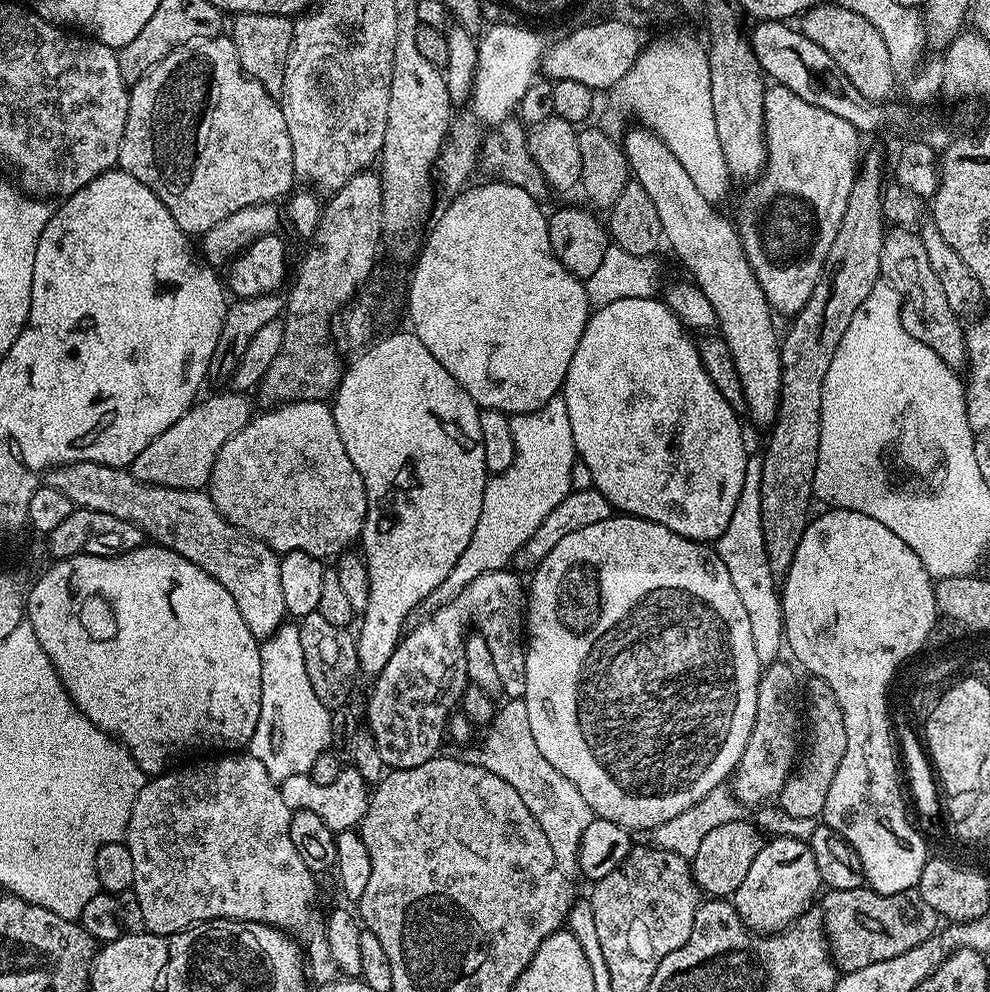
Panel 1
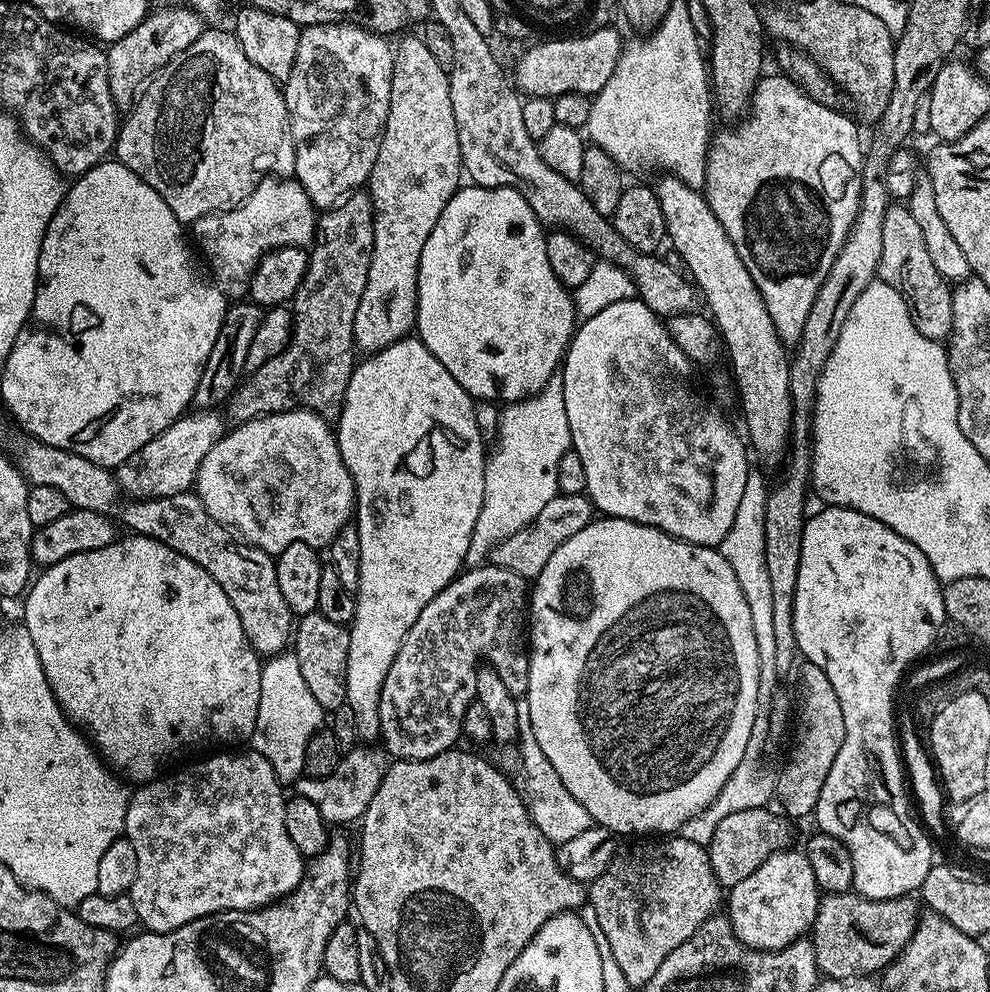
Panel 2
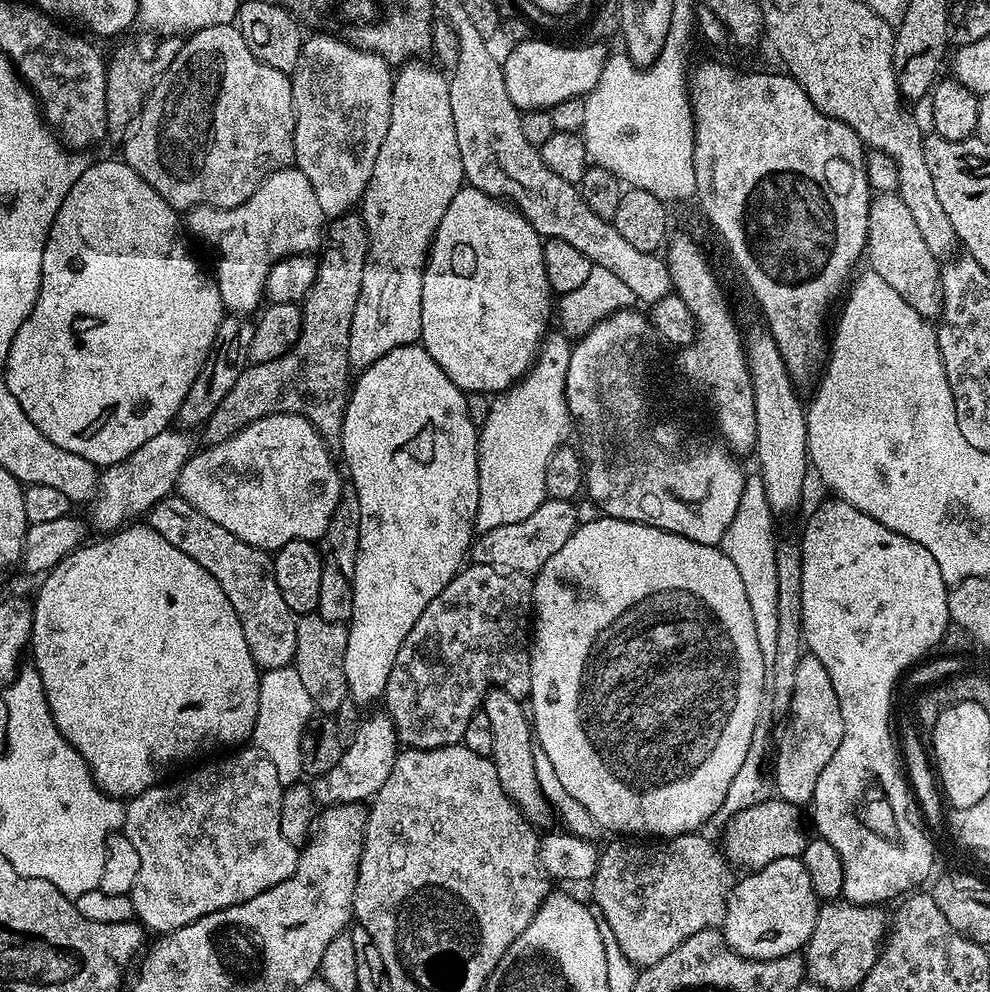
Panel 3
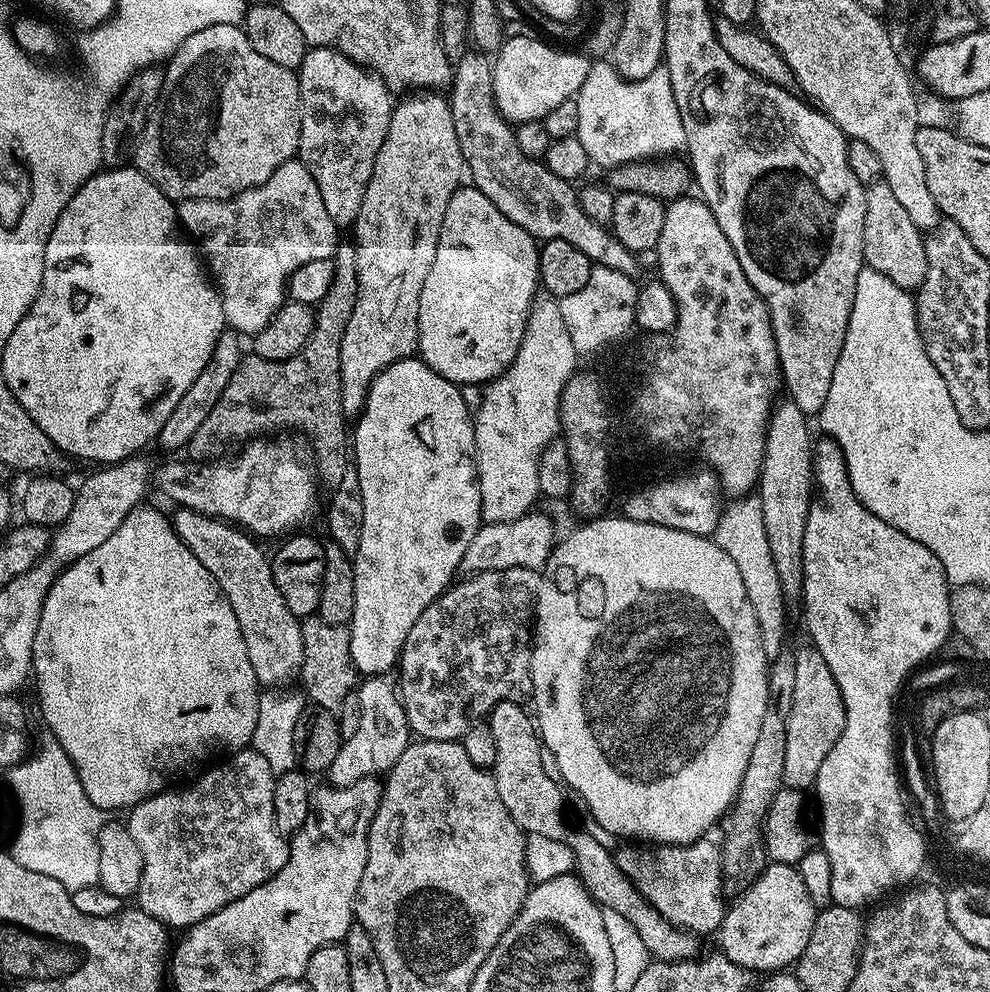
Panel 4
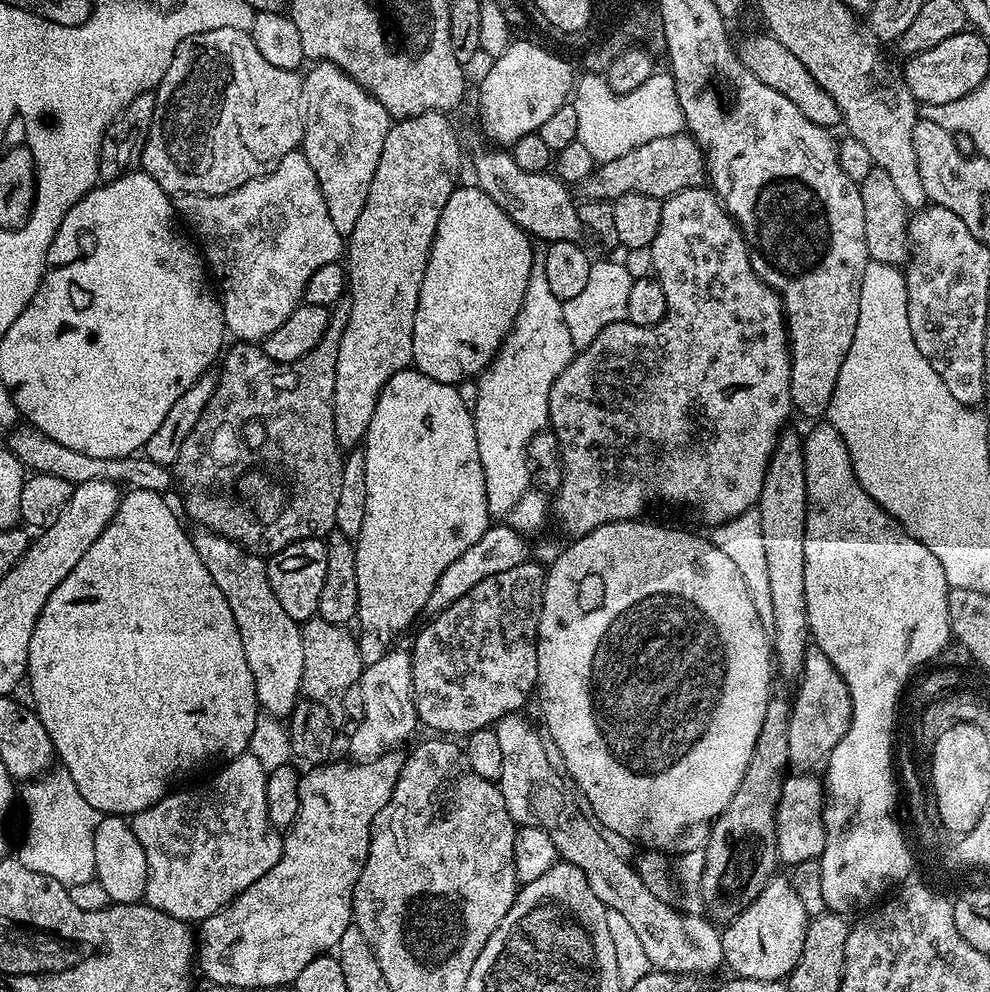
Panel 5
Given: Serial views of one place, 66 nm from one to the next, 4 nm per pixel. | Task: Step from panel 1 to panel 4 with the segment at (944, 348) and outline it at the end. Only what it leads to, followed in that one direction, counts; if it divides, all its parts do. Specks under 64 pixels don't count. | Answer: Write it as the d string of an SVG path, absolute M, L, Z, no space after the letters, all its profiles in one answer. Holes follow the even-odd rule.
M883 182L869 184L864 190L864 229L862 246L867 267L886 274L900 288L919 289L926 278L928 263L924 249L925 237L920 228L906 215L906 209L894 198L890 186Z

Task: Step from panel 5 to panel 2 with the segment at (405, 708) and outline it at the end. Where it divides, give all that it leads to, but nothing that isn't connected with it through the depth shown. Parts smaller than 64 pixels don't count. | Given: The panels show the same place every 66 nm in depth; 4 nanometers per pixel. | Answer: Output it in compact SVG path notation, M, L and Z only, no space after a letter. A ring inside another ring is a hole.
M356 746L351 752L341 755L337 768L329 776L324 779L301 778L295 781L294 788L299 795L310 798L310 802L314 802L314 806L318 806L322 818L328 821L329 825L348 824L351 820L356 822L363 817L366 806L370 806L370 798L374 798L374 794L382 782L385 771L386 756L383 751L375 752L372 746Z

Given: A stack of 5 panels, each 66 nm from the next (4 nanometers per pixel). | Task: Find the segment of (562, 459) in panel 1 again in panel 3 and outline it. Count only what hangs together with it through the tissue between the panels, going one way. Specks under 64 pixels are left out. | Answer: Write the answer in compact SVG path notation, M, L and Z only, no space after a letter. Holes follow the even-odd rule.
M560 330L545 335L540 351L536 354L536 361L523 380L499 393L492 400L490 414L486 414L486 422L479 425L478 510L475 527L477 533L522 522L522 518L530 518L530 514L534 514L534 510L538 510L538 506L542 506L542 502L549 499L546 488L547 464L551 455L569 439L568 431L571 428L573 431L574 428L566 402L566 370L570 370L572 345L573 341Z

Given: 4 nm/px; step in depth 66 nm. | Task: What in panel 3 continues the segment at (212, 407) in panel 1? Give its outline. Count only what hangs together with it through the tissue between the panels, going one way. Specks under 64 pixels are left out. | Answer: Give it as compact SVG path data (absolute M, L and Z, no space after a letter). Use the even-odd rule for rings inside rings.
M172 431L154 434L154 438L150 438L146 446L138 446L138 450L130 454L130 458L122 458L122 462L107 465L99 473L96 494L87 505L87 519L95 531L97 528L100 534L111 534L125 527L133 518L140 518L151 512L159 500L173 495L178 474L192 457L194 445L187 431Z

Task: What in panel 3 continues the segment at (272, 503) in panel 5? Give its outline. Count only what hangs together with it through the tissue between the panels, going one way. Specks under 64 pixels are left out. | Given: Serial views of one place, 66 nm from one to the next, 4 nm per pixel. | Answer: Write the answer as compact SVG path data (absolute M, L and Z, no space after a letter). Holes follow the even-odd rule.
M350 211L327 225L326 243L319 257L318 278L302 301L302 330L294 347L282 358L261 364L249 363L238 374L230 394L204 423L205 445L226 442L250 422L270 414L298 414L320 432L326 442L339 441L350 391L350 322L362 290L362 270L368 257L368 231L363 215Z

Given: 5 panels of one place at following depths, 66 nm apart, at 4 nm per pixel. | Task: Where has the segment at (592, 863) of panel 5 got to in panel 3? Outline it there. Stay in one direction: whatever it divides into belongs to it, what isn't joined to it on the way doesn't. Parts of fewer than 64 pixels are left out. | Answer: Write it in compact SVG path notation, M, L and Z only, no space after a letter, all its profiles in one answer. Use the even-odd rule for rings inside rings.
M492 688L484 695L482 710L486 718L490 718L490 731L494 733L494 750L490 759L498 770L498 782L502 782L502 790L506 790L508 797L532 825L541 826L554 816L554 809L544 797L534 770L534 729L525 705L506 694L506 690Z

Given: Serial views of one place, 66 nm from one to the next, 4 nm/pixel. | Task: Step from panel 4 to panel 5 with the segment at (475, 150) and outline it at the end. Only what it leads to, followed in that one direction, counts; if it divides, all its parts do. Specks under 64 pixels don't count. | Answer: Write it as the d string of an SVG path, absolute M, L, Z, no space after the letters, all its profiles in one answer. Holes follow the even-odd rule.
M487 146L472 160L472 168L476 171L475 187L480 188L500 209L516 223L529 237L536 236L543 242L553 240L579 241L585 235L580 224L577 201L572 200L569 185L559 180L551 171L531 172L521 170L514 162L511 151L500 146Z

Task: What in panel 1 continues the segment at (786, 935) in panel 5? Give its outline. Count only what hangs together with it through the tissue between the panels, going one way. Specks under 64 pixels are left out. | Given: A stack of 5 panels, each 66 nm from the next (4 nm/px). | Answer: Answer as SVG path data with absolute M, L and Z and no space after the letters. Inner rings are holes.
M777 836L761 843L758 858L750 862L750 871L738 886L734 903L742 922L757 934L775 934L796 923L809 908L812 900L821 895L822 885L818 865L814 862L814 850L806 840Z

